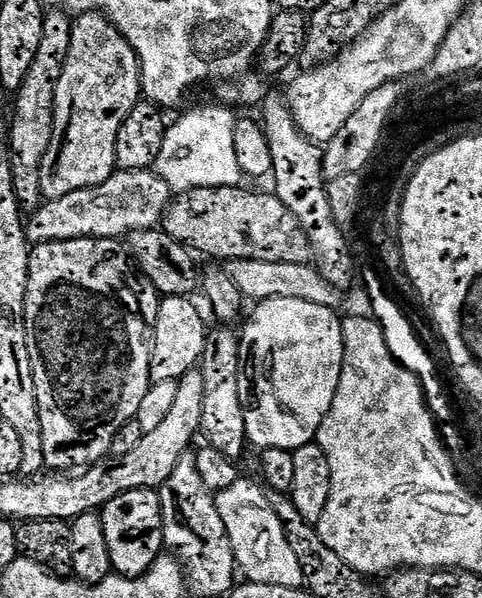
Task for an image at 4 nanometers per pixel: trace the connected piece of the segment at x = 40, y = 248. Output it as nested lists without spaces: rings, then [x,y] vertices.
[[[119,238],[114,239],[71,239],[53,243],[37,243],[32,247],[30,273],[26,285],[26,333],[30,345],[32,376],[36,390],[36,408],[40,422],[38,430],[42,437],[45,468],[56,473],[76,473],[81,469],[93,467],[109,458],[112,442],[116,434],[128,423],[137,418],[140,406],[148,395],[148,387],[153,386],[150,365],[152,364],[152,344],[150,342],[150,319],[144,316],[144,307],[140,303],[159,304],[162,296],[150,280],[145,279],[138,270],[129,248]]]

